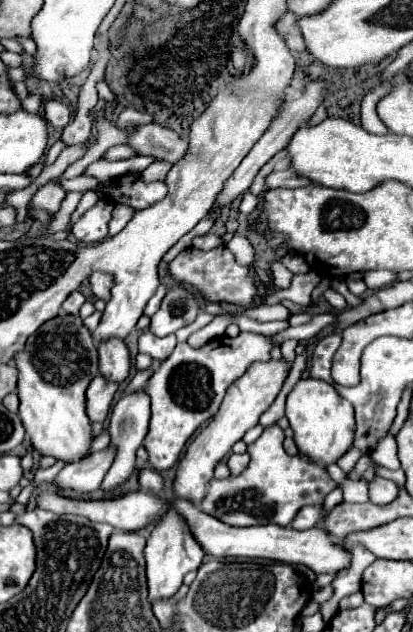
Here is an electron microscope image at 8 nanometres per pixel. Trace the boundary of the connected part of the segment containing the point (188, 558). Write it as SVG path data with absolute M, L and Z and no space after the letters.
M166 513L156 527L150 531L144 557L146 557L146 577L148 577L148 601L156 603L160 599L172 599L176 591L182 587L182 579L188 571L200 567L204 559L202 547L190 537L190 529L176 513Z

